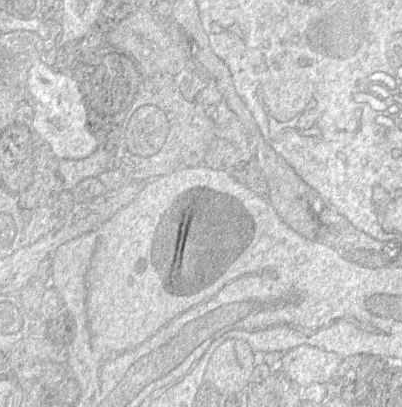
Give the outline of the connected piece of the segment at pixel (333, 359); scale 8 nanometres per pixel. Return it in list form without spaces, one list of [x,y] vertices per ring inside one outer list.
[[[300,345],[283,353],[280,370],[304,388],[314,383],[325,384],[336,375],[342,360],[333,352]]]

